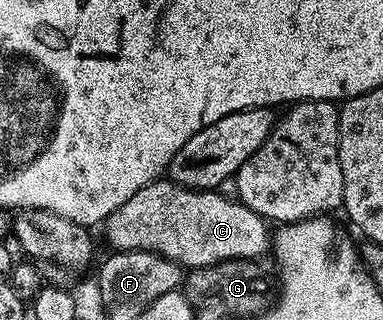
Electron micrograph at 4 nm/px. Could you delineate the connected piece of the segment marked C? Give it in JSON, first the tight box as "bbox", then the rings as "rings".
{"bbox":[104,179,268,269],"rings":[[[159,179],[140,187],[128,203],[120,203],[112,215],[104,222],[106,241],[114,251],[144,251],[177,261],[179,266],[199,269],[205,265],[215,265],[220,261],[230,261],[233,257],[247,259],[261,258],[261,253],[268,249],[267,222],[252,212],[233,196],[221,197],[221,192],[205,189],[185,189],[169,179]]]}

